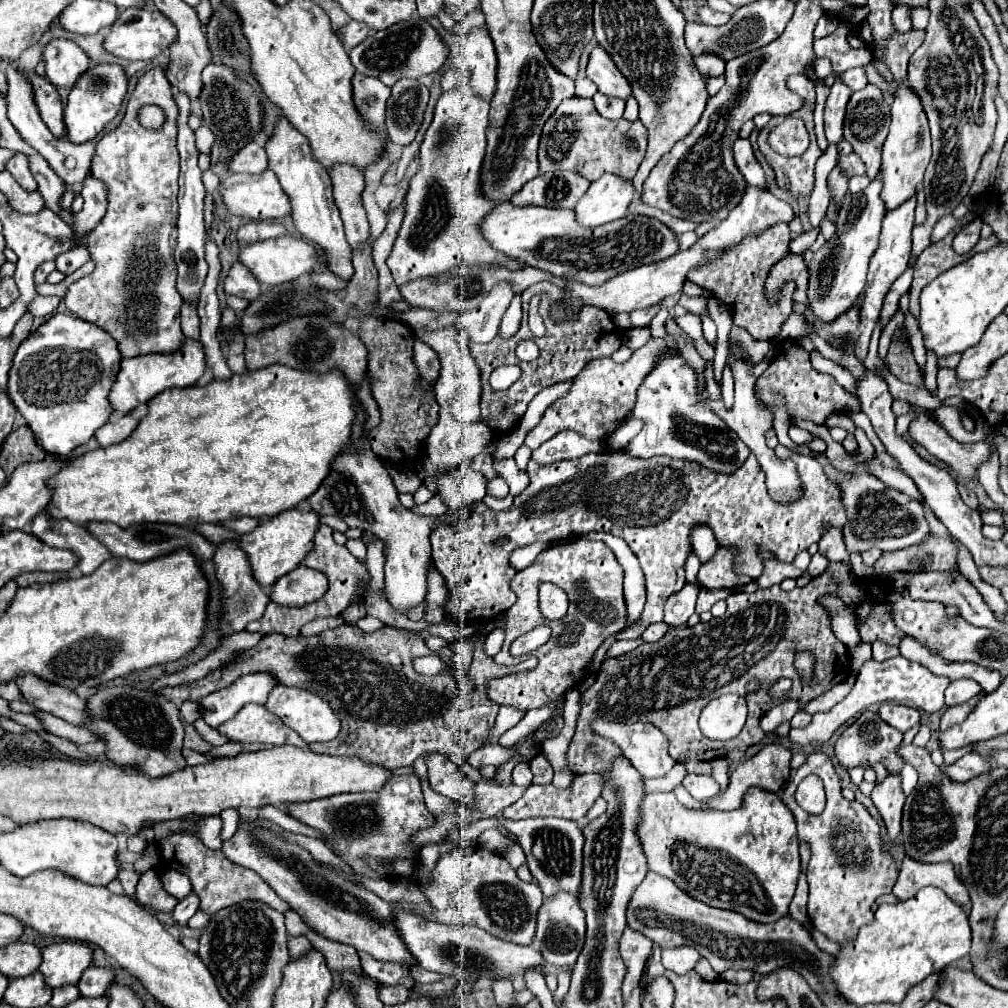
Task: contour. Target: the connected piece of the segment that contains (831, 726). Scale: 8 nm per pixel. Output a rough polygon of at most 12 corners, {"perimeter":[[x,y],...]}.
{"perimeter":[[897,656],[863,664],[849,696],[805,728],[797,748],[821,746],[861,710],[893,700],[945,708],[947,678]]}

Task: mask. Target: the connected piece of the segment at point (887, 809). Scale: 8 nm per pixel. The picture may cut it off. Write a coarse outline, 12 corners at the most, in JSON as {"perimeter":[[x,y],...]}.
{"perimeter":[[889,772],[875,784],[871,800],[889,838],[901,830],[905,794],[901,776]]}

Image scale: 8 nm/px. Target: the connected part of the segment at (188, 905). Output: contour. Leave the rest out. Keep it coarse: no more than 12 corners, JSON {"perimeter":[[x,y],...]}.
{"perimeter":[[195,892],[175,906],[171,918],[179,924],[197,912],[199,898]]}

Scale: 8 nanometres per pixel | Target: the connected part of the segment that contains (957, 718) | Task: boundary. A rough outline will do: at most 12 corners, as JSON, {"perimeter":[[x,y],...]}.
{"perimeter":[[983,694],[947,708],[941,730],[963,722]]}

